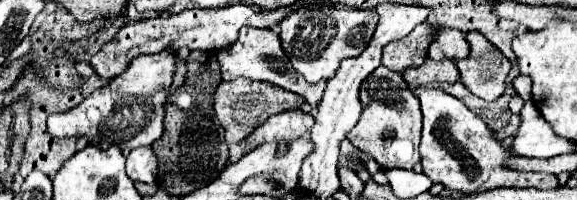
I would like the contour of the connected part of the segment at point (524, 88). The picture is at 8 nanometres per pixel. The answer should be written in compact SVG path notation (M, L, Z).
M518 75L516 79L514 79L514 89L516 89L516 93L524 99L524 101L528 101L530 97L532 97L532 91L530 91L530 85L532 85L532 81L528 79L528 77L524 77L524 75Z

